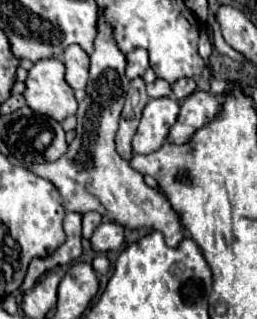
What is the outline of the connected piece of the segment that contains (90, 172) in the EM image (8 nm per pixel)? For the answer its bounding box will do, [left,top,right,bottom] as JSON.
[28,19,186,247]

